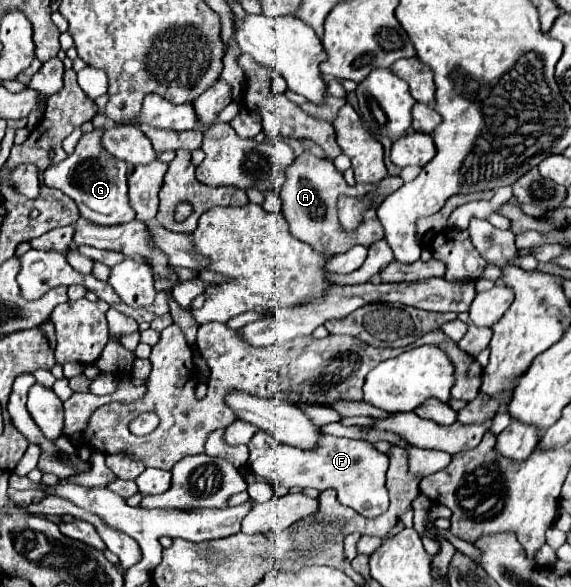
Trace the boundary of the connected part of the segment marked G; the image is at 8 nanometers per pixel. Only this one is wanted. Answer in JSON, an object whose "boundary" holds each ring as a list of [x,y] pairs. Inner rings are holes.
{"boundary":[[[94,128],[92,132],[82,134],[80,142],[76,144],[74,152],[60,164],[52,168],[52,172],[44,174],[44,184],[62,190],[66,196],[70,196],[80,210],[80,216],[98,222],[104,226],[114,224],[126,224],[136,218],[136,212],[128,204],[128,186],[126,186],[126,172],[128,164],[122,160],[116,160],[102,148],[102,134],[106,128]]]}

